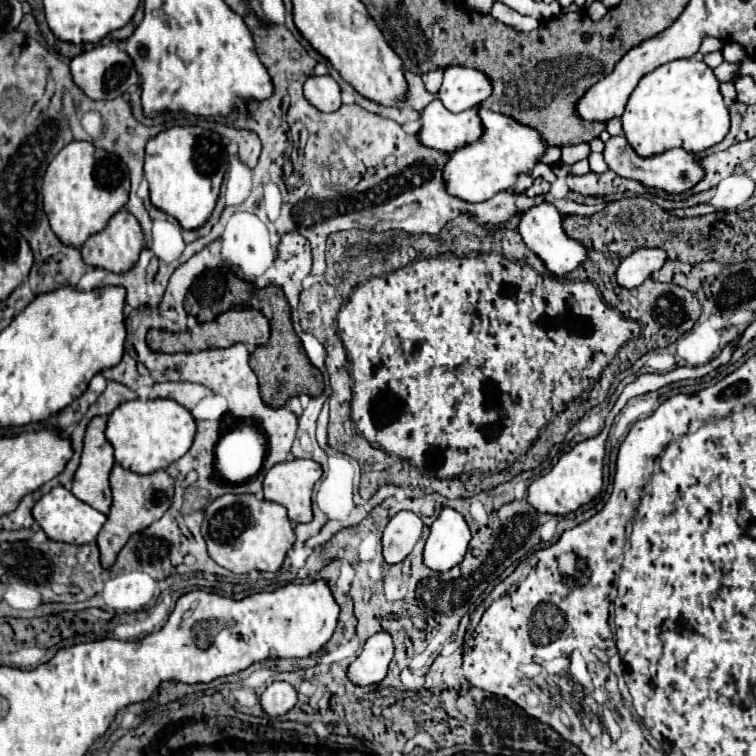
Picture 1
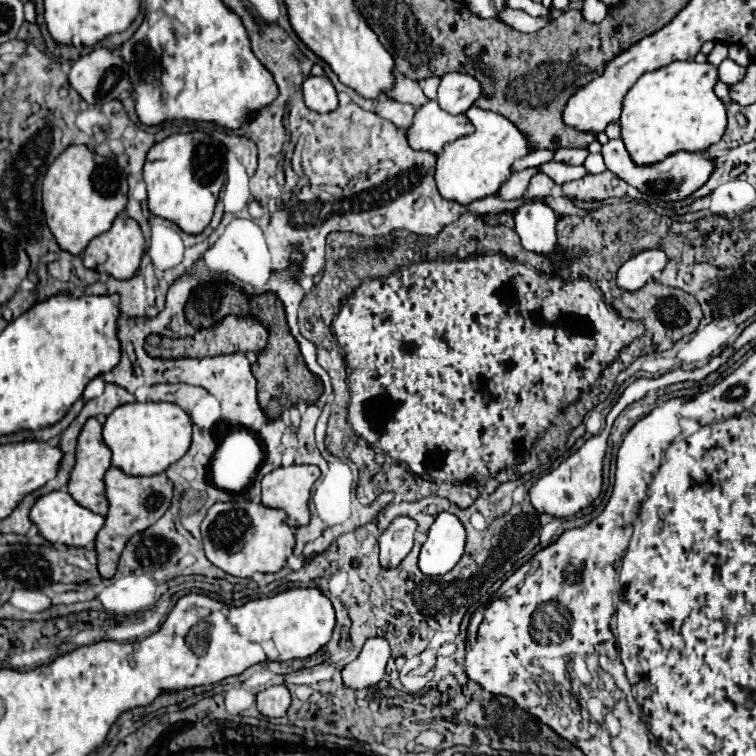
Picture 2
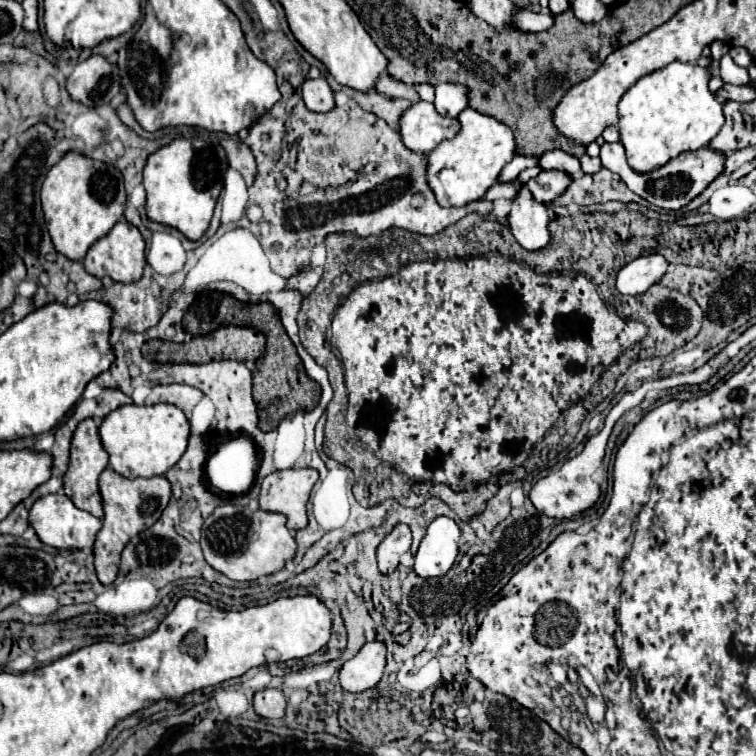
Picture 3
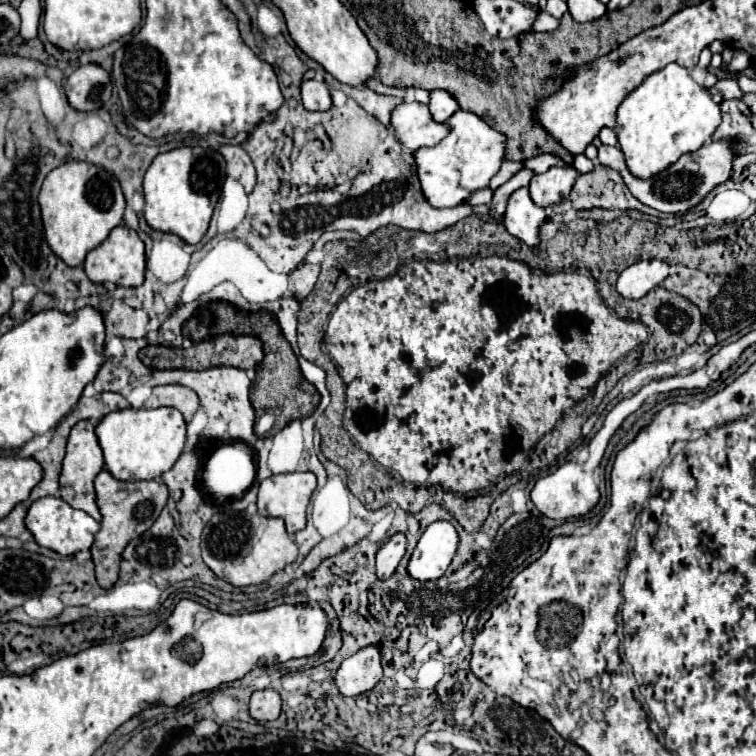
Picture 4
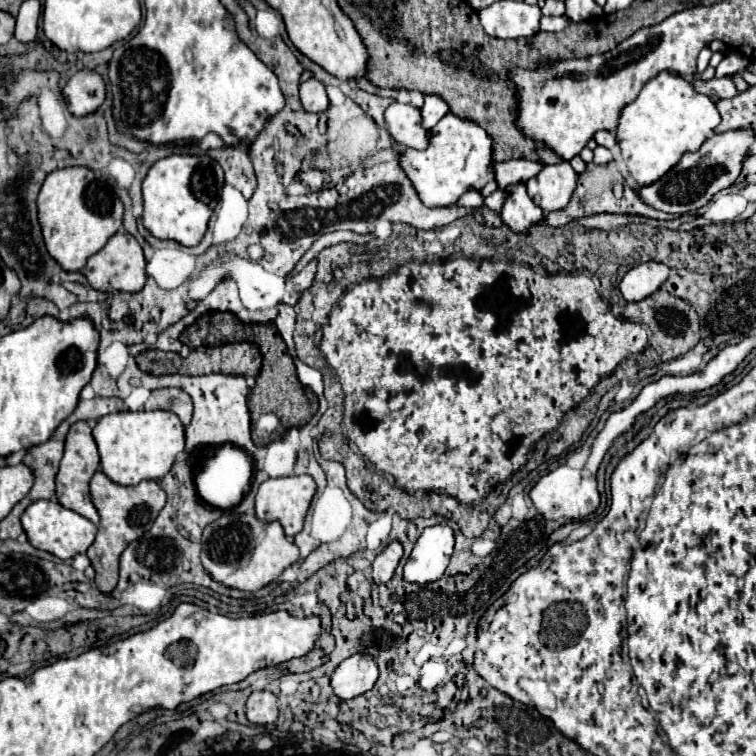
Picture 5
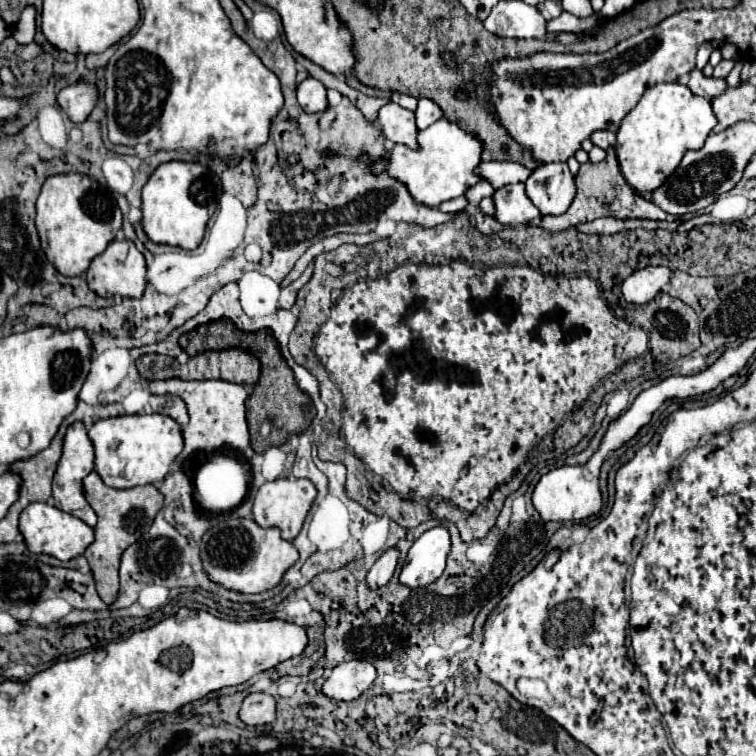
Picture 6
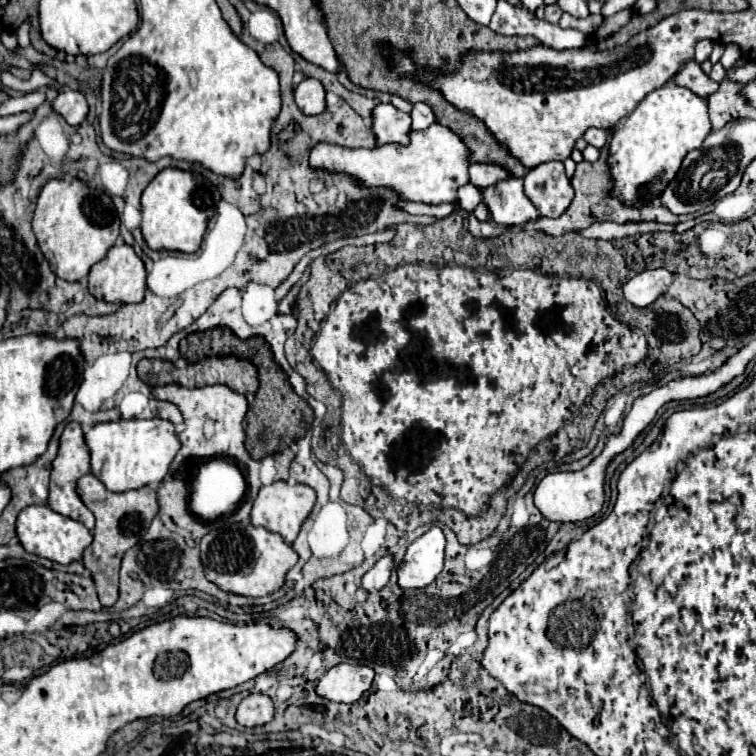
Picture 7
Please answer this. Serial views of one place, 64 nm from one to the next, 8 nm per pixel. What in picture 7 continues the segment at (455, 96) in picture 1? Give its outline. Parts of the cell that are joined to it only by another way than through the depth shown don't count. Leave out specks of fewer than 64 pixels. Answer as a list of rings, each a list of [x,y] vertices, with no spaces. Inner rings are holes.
[[[422,102],[412,106],[410,116],[412,116],[412,130],[426,130],[434,122],[432,108],[428,104],[422,104]]]

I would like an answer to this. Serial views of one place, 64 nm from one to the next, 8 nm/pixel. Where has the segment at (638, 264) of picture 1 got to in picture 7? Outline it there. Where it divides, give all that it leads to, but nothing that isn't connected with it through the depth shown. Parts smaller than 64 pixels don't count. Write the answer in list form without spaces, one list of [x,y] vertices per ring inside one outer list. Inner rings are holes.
[[[666,268],[644,270],[642,274],[634,276],[624,284],[624,296],[636,308],[646,308],[658,296],[662,296],[670,284],[672,284],[672,274]]]

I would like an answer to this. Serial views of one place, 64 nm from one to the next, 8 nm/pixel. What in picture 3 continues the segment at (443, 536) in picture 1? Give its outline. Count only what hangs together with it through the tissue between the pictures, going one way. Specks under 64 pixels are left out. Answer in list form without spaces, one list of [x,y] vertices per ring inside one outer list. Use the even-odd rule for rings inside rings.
[[[440,516],[436,518],[422,538],[418,552],[414,556],[414,572],[420,578],[440,578],[444,576],[458,556],[460,528],[454,520]]]

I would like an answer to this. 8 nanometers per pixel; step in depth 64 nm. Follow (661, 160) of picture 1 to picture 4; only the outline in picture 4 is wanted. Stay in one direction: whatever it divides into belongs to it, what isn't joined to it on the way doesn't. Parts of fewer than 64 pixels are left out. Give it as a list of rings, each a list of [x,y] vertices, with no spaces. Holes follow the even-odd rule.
[[[722,138],[722,140],[710,140],[706,142],[700,150],[696,150],[694,154],[684,154],[680,156],[680,160],[676,164],[672,164],[668,170],[660,172],[658,176],[650,178],[650,180],[638,180],[634,178],[624,164],[624,156],[622,150],[612,148],[612,146],[600,146],[598,148],[598,162],[620,170],[626,186],[630,188],[630,192],[646,206],[658,210],[658,212],[666,212],[666,214],[678,214],[678,212],[686,212],[694,206],[698,206],[718,184],[724,184],[726,180],[730,180],[732,176],[732,162],[736,158],[736,150],[734,150],[736,138]]]

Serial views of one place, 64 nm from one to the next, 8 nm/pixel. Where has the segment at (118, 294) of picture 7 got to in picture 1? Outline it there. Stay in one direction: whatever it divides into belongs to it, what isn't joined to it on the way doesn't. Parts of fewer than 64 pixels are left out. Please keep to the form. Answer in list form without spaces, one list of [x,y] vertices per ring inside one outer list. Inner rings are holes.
[[[120,210],[110,218],[108,226],[102,232],[98,232],[86,240],[86,244],[80,248],[80,252],[88,266],[104,268],[114,274],[124,274],[124,270],[132,270],[142,248],[144,248],[144,238],[142,238],[142,228],[138,224],[138,220],[128,210]]]

